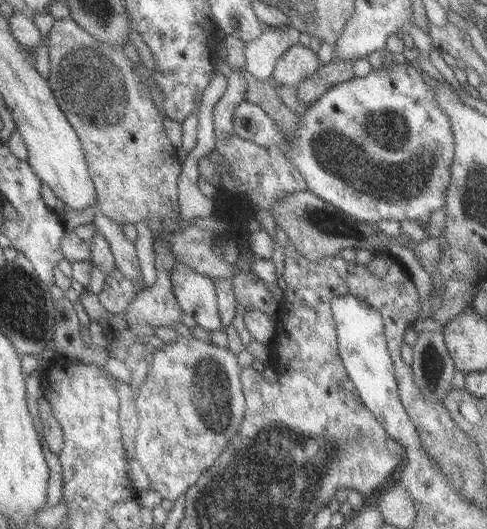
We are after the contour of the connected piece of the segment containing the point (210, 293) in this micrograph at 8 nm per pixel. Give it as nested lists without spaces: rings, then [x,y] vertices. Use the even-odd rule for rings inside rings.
[[[176,265],[171,281],[182,313],[193,316],[196,324],[207,331],[222,330],[214,280],[186,265]]]

